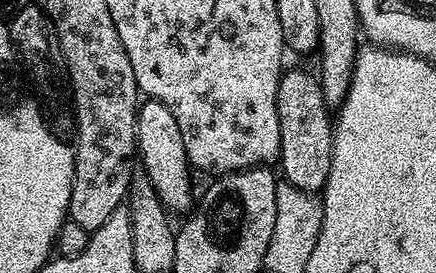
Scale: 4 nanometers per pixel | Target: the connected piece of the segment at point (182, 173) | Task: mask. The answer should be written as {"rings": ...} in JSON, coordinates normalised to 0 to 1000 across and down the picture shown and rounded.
{"rings":[[[339,363],[321,374],[314,407],[312,557],[319,564],[321,615],[330,619],[337,656],[346,656],[360,725],[376,744],[390,784],[431,784],[447,751],[443,663],[433,652],[438,608],[429,582],[429,553],[420,538],[420,480],[411,480],[411,451],[401,451],[401,421],[392,421],[392,407],[374,392],[374,377]]]}

